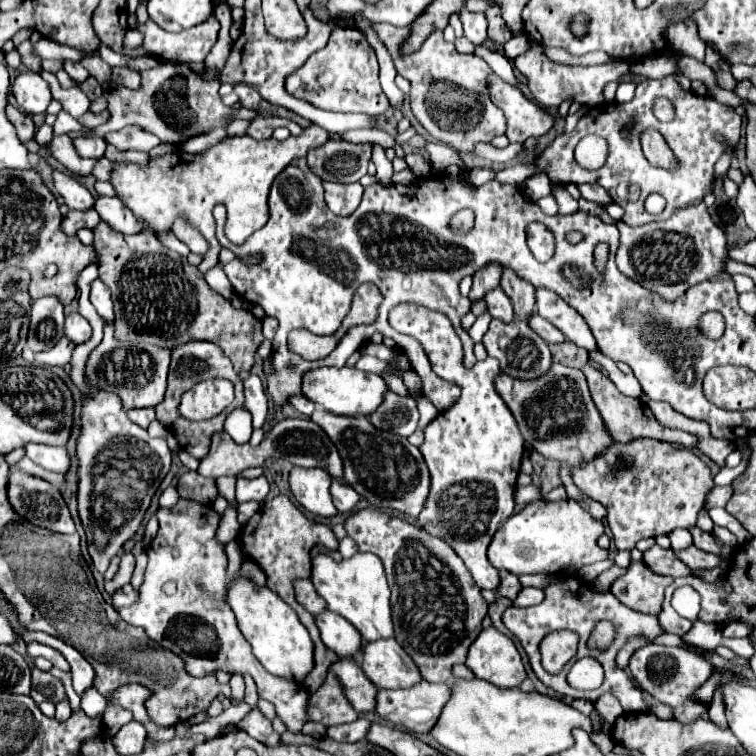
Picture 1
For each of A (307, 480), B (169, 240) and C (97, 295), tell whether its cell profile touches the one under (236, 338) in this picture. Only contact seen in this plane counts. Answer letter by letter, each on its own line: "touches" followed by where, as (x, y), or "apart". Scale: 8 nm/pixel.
A: apart
B: touches (166, 246)
C: touches (111, 297)

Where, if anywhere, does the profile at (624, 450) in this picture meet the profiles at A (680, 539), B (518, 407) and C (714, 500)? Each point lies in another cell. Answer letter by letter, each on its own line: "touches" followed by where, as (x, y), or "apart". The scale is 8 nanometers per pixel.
A: touches (677, 528)
B: touches (594, 458)
C: touches (705, 496)

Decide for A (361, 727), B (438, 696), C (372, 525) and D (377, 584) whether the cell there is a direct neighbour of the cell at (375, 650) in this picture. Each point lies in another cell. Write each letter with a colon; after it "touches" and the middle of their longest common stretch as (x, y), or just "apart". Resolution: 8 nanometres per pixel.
A: apart
B: touches (400, 688)
C: touches (409, 656)
D: touches (377, 639)

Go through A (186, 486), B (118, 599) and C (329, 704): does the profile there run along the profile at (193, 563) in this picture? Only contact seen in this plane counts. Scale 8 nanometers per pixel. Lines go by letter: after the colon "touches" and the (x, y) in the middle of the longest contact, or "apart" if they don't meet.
A: touches (196, 500)
B: touches (132, 604)
C: touches (306, 706)

